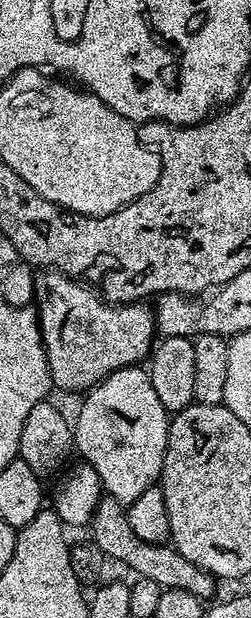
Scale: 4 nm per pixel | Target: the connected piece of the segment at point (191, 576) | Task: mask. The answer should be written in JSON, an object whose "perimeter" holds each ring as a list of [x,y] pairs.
{"perimeter":[[[104,496],[99,500],[99,506],[95,510],[94,518],[88,525],[92,540],[100,548],[100,552],[106,554],[111,563],[119,562],[131,570],[131,575],[148,580],[156,580],[163,590],[183,590],[192,592],[192,596],[203,600],[210,600],[215,597],[214,585],[216,579],[204,568],[192,564],[192,560],[184,560],[180,552],[170,544],[148,544],[148,540],[140,540],[136,532],[132,532],[132,524],[128,524],[126,515],[127,507],[116,499]]]}

